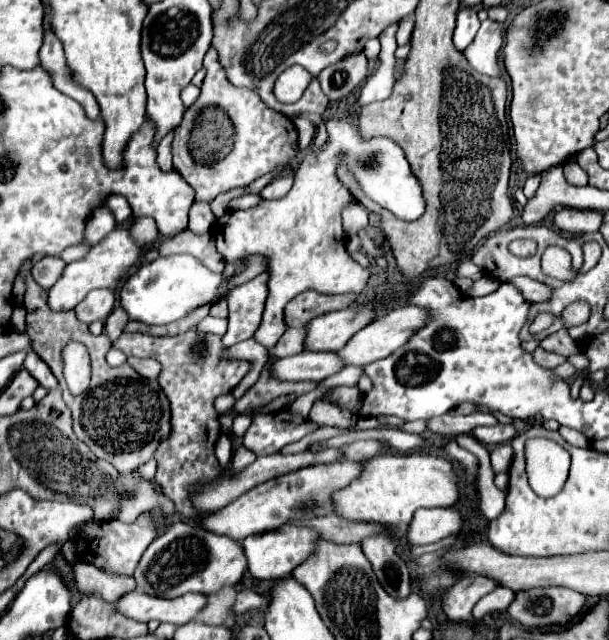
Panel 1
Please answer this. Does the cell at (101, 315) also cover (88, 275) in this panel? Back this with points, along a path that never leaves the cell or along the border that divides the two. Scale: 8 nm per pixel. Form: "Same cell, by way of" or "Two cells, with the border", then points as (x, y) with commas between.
Two cells, with the border (74, 310), (91, 291), (110, 289), (117, 292)

